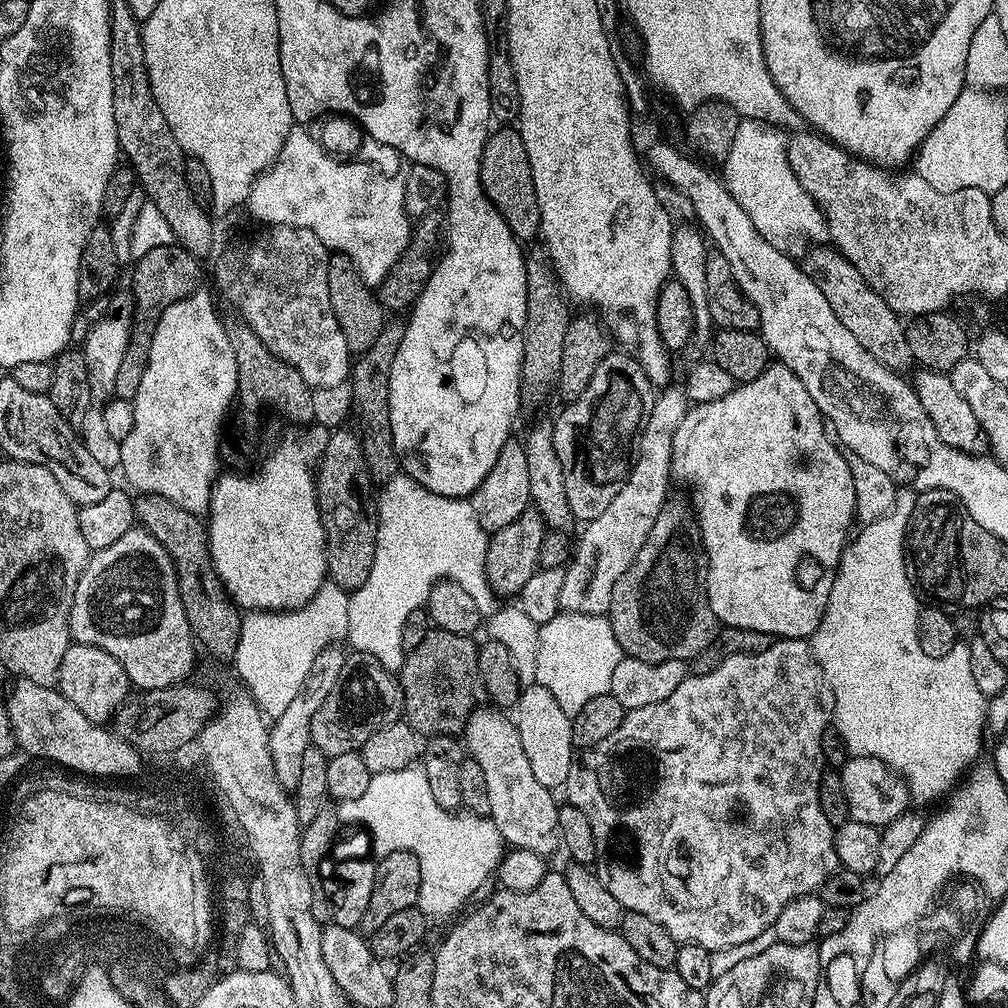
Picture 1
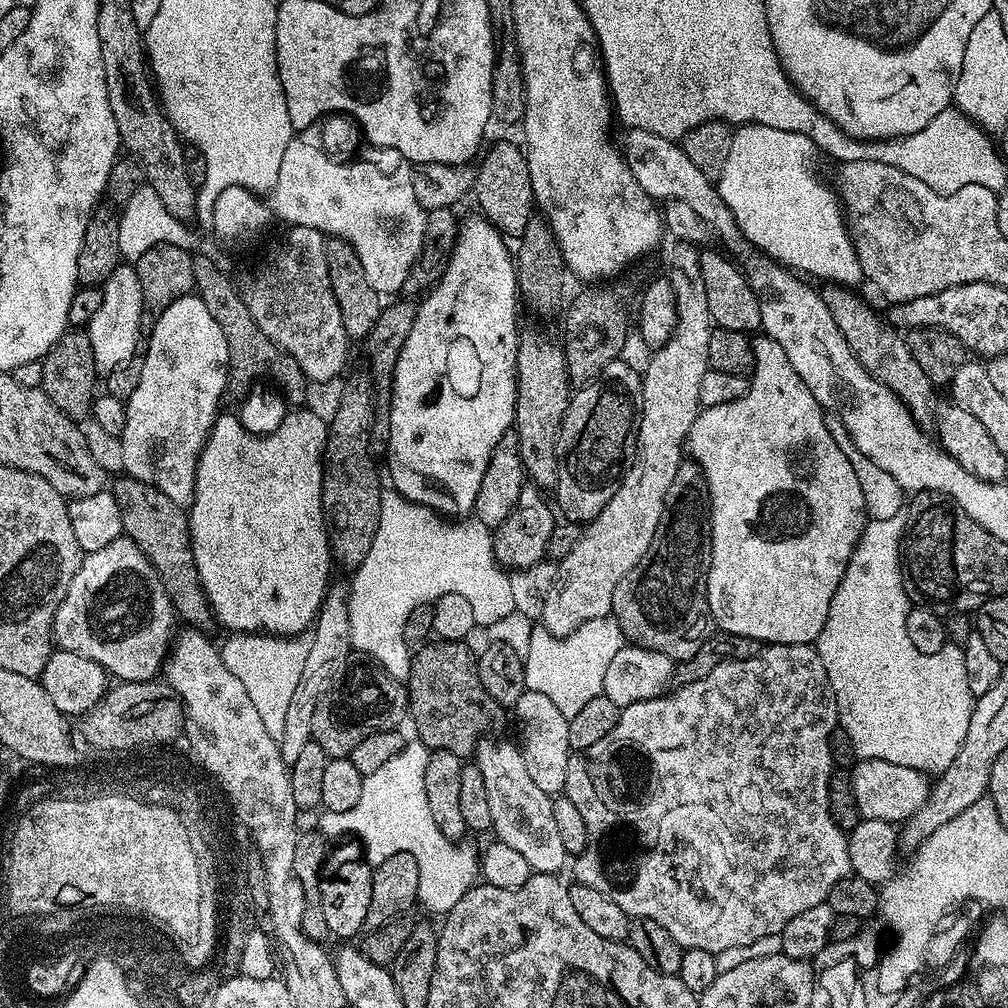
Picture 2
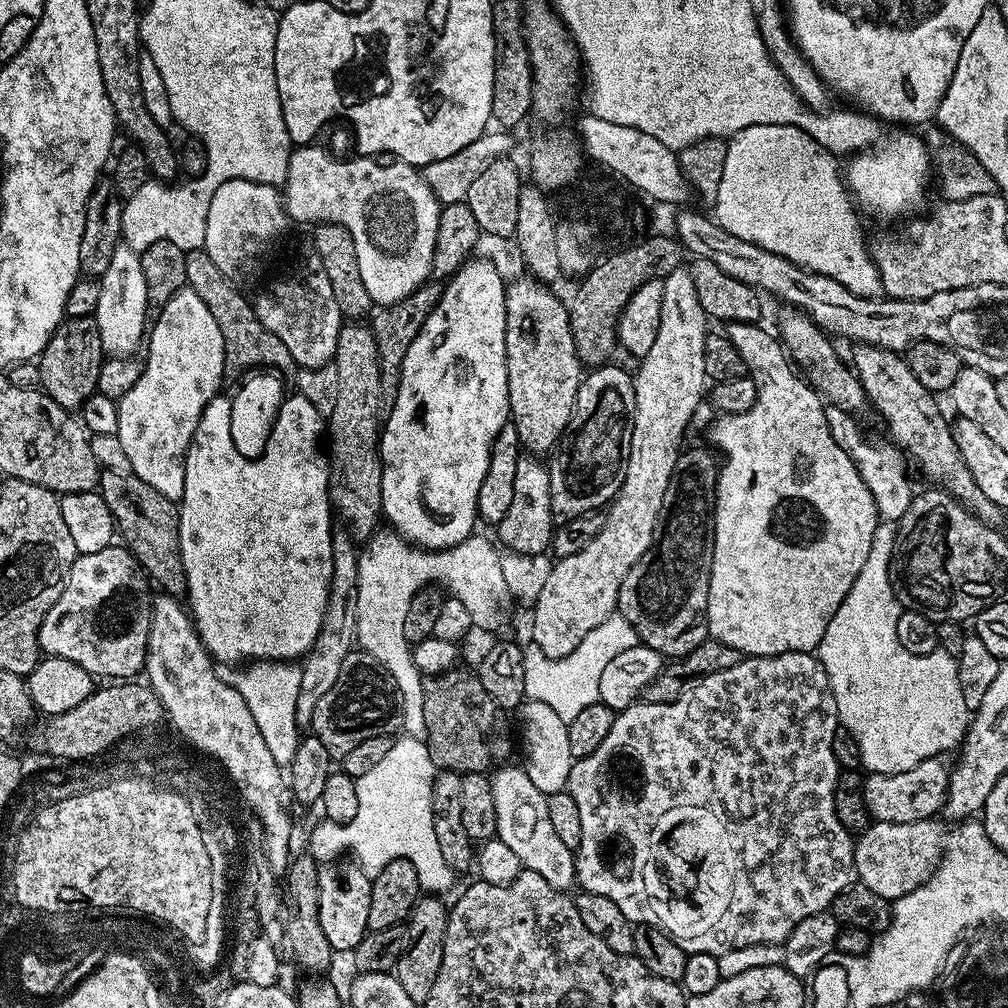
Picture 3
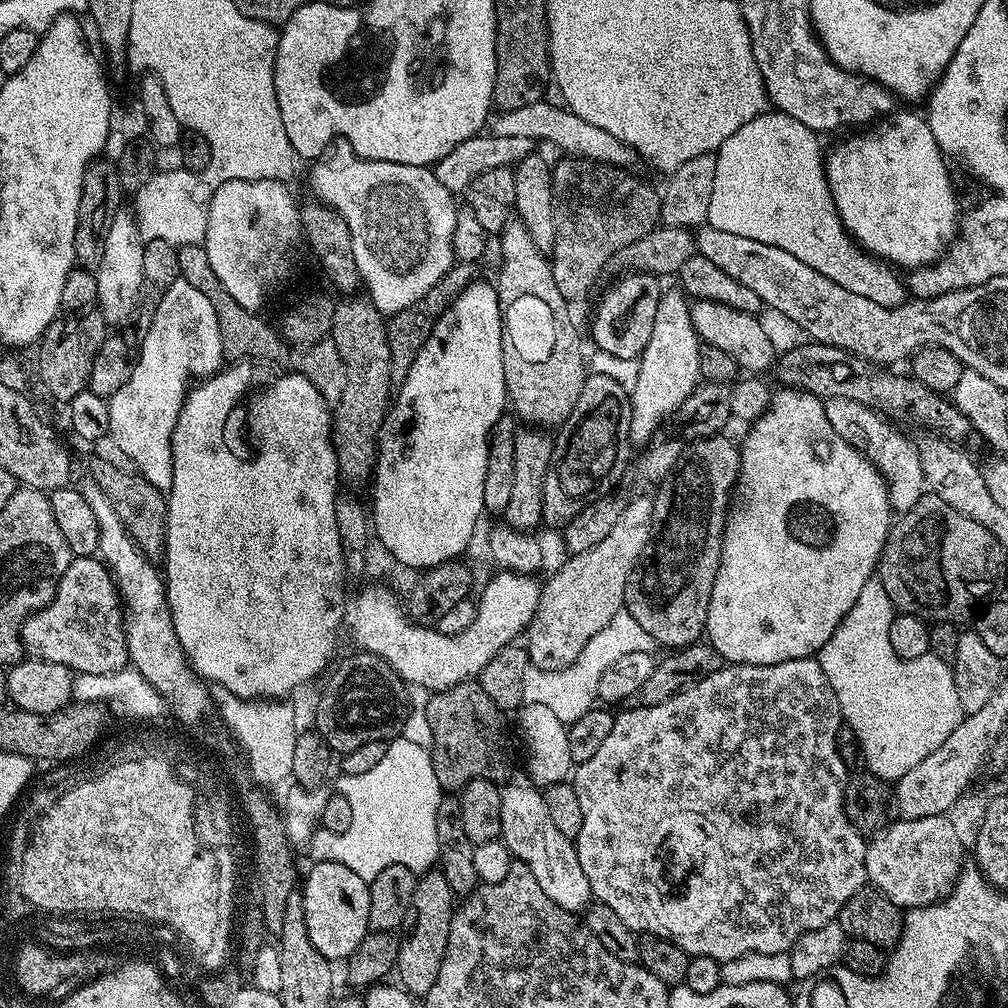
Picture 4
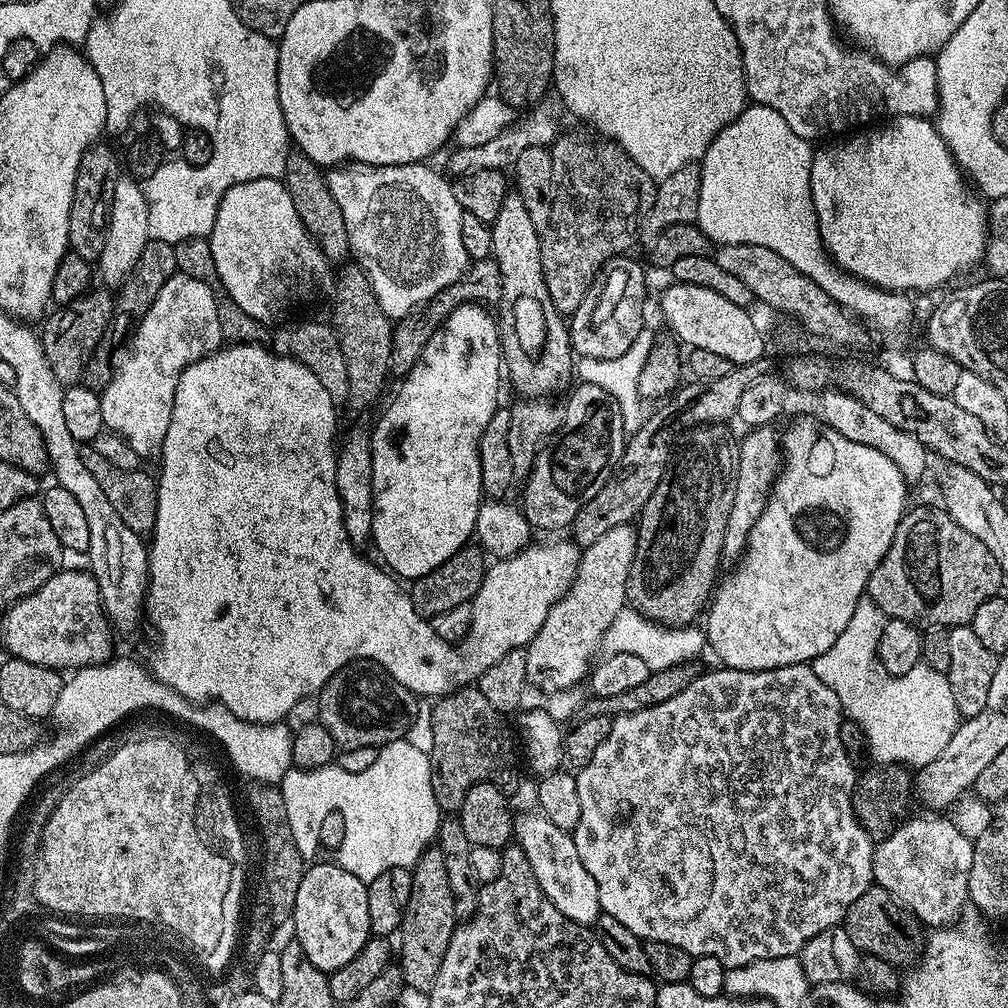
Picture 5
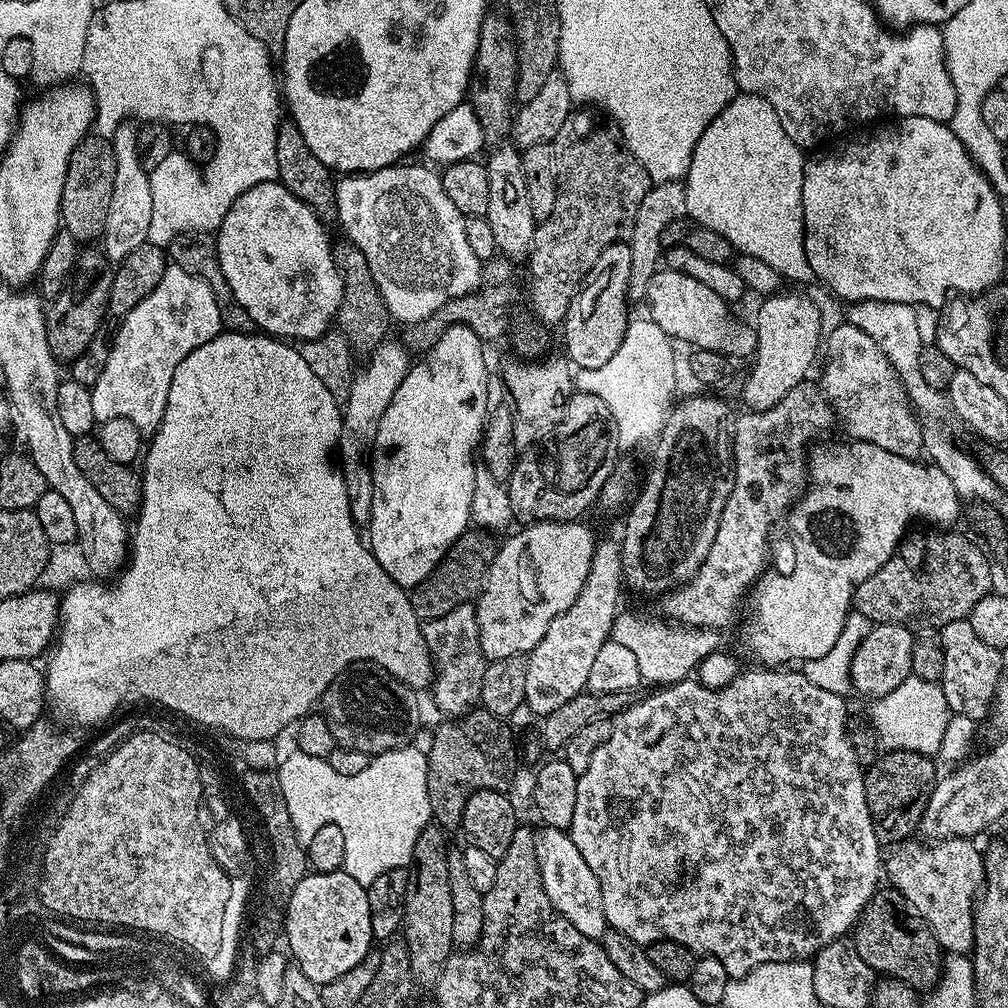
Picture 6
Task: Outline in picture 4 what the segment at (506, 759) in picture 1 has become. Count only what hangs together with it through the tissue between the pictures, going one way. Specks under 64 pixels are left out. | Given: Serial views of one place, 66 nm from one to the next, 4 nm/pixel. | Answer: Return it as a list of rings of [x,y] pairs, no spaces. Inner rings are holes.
[[[524,782],[512,783],[505,783],[500,788],[500,839],[519,863],[530,866],[530,874],[538,878],[538,886],[542,886],[542,890],[546,890],[546,895],[558,902],[562,910],[583,913],[584,909],[593,903],[594,897],[590,890],[590,882],[586,882],[586,873],[582,871],[582,862],[578,862],[575,843],[558,834],[554,821],[550,819],[550,814],[546,810],[543,791]]]

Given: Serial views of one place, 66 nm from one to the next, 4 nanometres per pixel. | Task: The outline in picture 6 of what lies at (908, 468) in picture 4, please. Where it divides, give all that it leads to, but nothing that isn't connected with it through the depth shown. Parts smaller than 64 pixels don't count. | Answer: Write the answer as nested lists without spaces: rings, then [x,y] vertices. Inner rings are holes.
[[[841,322],[826,336],[828,361],[818,379],[818,387],[832,406],[835,419],[844,423],[853,441],[870,442],[907,460],[916,460],[924,452],[924,430],[908,399],[890,358],[882,354],[878,342],[858,330],[858,326]]]

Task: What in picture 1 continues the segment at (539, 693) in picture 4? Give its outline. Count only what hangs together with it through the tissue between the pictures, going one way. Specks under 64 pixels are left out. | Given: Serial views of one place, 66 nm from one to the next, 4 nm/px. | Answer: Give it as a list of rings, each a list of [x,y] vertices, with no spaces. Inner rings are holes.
[[[561,612],[548,623],[539,625],[538,652],[536,652],[535,683],[544,686],[554,695],[562,710],[570,717],[576,716],[590,699],[607,695],[614,666],[618,666],[622,655],[618,638],[614,637],[613,628],[607,615],[578,614]]]

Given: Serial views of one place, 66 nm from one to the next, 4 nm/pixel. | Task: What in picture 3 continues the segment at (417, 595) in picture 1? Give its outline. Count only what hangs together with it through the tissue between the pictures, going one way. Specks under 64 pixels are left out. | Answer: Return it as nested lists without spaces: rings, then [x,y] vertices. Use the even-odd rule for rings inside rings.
[[[377,530],[359,549],[355,643],[369,652],[396,683],[405,736],[422,741],[428,739],[426,718],[422,714],[426,703],[422,673],[410,651],[410,642],[404,637],[410,602],[429,586],[439,586],[466,606],[473,629],[498,627],[504,620],[504,600],[509,599],[509,594],[506,577],[502,574],[502,552],[493,544],[486,537],[473,534],[453,548],[425,550],[409,544],[397,532]]]

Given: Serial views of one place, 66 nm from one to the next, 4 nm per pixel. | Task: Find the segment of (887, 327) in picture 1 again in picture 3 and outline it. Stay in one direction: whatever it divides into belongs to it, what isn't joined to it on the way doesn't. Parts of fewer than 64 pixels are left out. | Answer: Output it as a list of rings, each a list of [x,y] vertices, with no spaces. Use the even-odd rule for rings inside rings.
[[[857,343],[853,348],[856,349],[850,359],[851,367],[860,377],[865,397],[888,419],[888,428],[893,436],[891,439],[901,449],[908,448],[907,453],[920,463],[921,470],[932,482],[942,485],[943,491],[955,496],[981,517],[992,518],[988,516],[997,515],[996,505],[988,501],[982,490],[978,490],[974,474],[970,474],[966,462],[962,462],[962,454],[958,454],[958,446],[952,437],[952,424],[946,417],[940,416],[937,397],[926,390],[918,378],[914,378],[914,370],[910,370],[907,359],[901,353],[888,352],[885,348],[871,348],[868,344]]]

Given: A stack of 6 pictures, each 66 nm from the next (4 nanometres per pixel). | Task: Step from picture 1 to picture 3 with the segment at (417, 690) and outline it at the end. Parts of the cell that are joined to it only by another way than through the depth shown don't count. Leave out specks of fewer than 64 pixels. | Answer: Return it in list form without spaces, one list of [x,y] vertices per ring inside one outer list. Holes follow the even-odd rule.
[[[453,666],[438,676],[427,677],[423,681],[426,703],[422,714],[426,718],[428,731],[428,760],[436,763],[437,769],[445,772],[482,772],[487,773],[493,766],[500,766],[509,759],[512,752],[512,732],[508,729],[505,709],[500,708],[486,694],[486,686],[482,686],[479,675],[475,671],[467,672],[461,666]]]

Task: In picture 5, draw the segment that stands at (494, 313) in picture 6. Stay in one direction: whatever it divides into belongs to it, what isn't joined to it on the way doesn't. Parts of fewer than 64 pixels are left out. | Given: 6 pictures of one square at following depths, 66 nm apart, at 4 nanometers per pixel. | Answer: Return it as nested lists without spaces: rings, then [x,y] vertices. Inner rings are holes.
[[[494,259],[474,260],[471,261],[470,267],[458,282],[454,282],[450,286],[446,286],[446,290],[442,290],[423,308],[411,312],[410,315],[402,317],[395,321],[392,330],[392,362],[390,372],[393,377],[403,378],[408,375],[410,369],[416,365],[418,358],[422,354],[422,350],[426,346],[426,342],[430,342],[430,338],[443,325],[444,319],[451,312],[458,310],[458,306],[463,304],[479,304],[481,306],[492,306],[500,299],[500,287],[502,286],[502,278],[498,270],[498,262]]]

